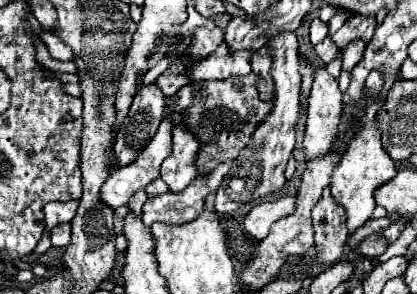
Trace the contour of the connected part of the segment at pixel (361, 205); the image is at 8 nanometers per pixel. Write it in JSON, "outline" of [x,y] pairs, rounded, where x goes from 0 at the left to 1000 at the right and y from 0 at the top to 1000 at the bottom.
{"outline":[[[906,350],[882,357],[878,391],[873,391],[873,405],[868,405],[868,418],[863,418],[863,439],[859,439],[854,466],[830,493],[830,514],[825,514],[825,527],[820,527],[820,541],[815,541],[815,561],[811,561],[811,568],[801,575],[801,588],[796,588],[791,650],[796,650],[801,684],[806,684],[811,697],[820,697],[825,718],[830,718],[830,738],[835,738],[835,745],[830,745],[835,793],[849,793],[859,772],[868,772],[868,765],[887,745],[887,731],[892,731],[892,718],[897,718],[897,704],[902,704],[902,690],[897,690],[897,650],[902,650],[916,622],[935,616],[935,609],[950,595],[945,548],[940,548],[940,541],[930,534],[930,520],[916,507],[911,446],[906,446],[906,432],[897,432],[897,391],[906,384],[911,364],[916,364],[916,357],[906,357]]]}

